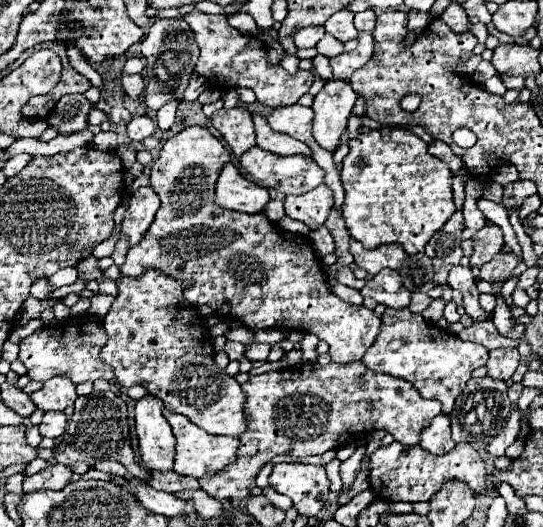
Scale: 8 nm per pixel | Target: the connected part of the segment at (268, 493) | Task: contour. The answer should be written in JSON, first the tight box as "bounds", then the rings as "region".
{"bounds":[262,486,293,511],"region":[[[270,486],[262,489],[262,491],[263,495],[265,495],[269,499],[269,501],[274,504],[274,506],[280,508],[283,511],[286,511],[293,505],[292,501],[290,500],[290,498],[288,498],[288,496],[279,494]]]}

